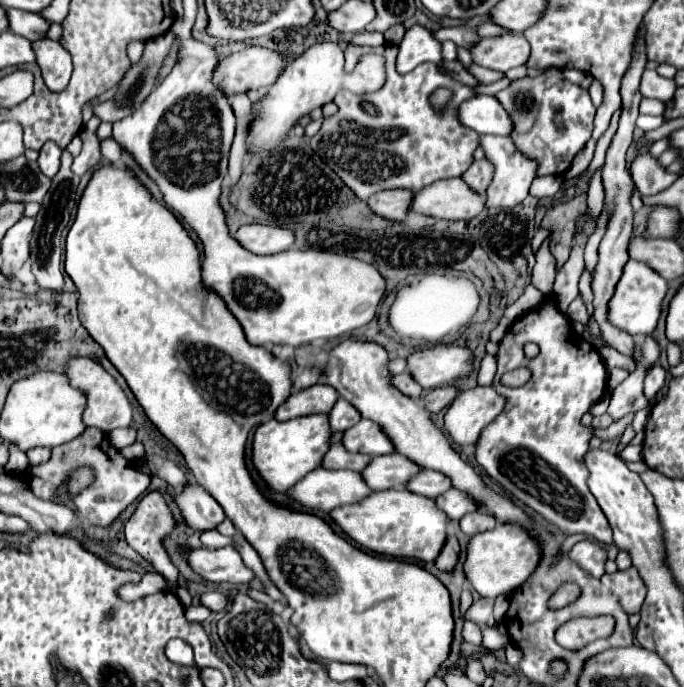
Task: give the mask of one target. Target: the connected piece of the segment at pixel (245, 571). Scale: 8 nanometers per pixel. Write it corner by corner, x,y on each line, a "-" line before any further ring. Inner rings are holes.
223,546
219,550
191,550
187,554
187,560
193,572
215,584
249,584
255,580
255,572
245,566
241,554
233,546

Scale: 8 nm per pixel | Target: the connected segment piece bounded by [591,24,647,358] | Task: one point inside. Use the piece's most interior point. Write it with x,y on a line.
614,251

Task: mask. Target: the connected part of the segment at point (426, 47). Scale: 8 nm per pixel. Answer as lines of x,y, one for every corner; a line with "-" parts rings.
411,26
405,32
403,42
399,44
399,56
397,56
397,72
407,74
417,64
423,62
427,56
427,62
443,62
441,56
441,42
423,26

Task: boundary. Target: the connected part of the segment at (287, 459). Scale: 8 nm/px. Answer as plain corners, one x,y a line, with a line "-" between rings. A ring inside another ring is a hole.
311,414
303,418
293,418
287,422
269,420
263,422
253,440
253,464
259,470
261,478
277,492
289,490
297,480
305,478
311,470
321,466
321,460
325,458
325,452
331,448
331,436
333,430
329,428
329,416
327,414

